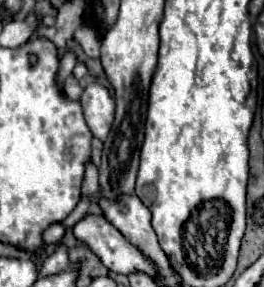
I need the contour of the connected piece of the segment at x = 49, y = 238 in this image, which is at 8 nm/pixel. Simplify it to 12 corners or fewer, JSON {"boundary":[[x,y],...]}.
{"boundary":[[61,223],[51,225],[43,233],[47,245],[59,245],[65,237]]}

